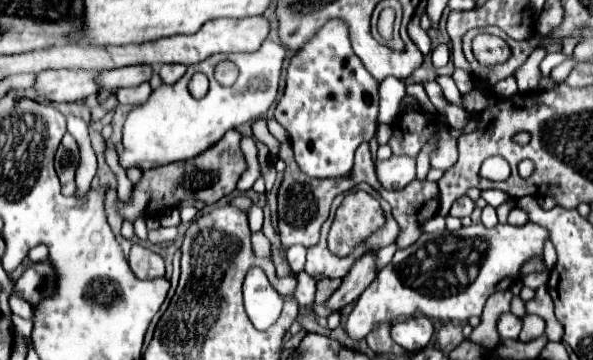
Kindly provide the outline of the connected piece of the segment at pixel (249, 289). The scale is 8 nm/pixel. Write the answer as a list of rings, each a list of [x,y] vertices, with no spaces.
[[[251,267],[243,283],[245,311],[257,329],[267,329],[281,313],[283,299],[269,285],[267,275],[259,267]]]

